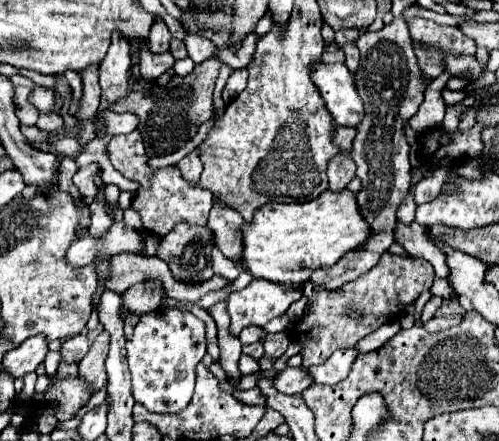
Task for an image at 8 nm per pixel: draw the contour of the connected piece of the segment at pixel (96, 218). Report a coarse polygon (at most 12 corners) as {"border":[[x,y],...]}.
{"border":[[101,176],[99,196],[91,202],[89,234],[99,238],[107,234],[113,218],[105,212],[105,184]]}

